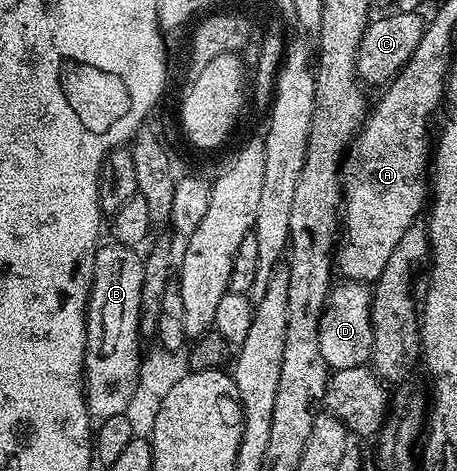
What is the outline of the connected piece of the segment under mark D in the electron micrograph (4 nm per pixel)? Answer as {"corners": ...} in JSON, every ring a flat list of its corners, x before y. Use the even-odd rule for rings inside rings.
{"corners":[[342,281,331,286,326,307,320,317,320,355,331,372,352,369,370,363,372,353,372,321,370,320,370,297,372,291,365,283]]}

